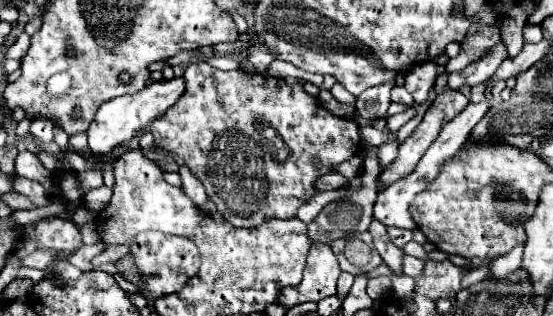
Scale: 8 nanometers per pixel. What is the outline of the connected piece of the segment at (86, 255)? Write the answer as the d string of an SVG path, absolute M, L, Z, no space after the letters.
M99 241L93 245L84 245L76 253L68 256L67 260L70 263L74 263L75 265L77 264L82 271L89 271L93 268L90 266L92 259L101 254L105 247L106 245L102 241Z

